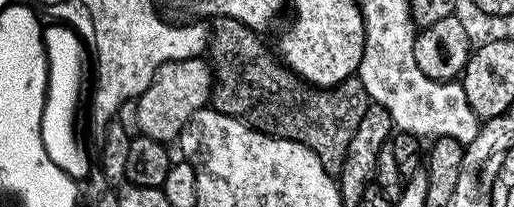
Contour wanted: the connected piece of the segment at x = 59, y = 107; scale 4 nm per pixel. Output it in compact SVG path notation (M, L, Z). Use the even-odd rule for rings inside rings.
M65 24L56 30L49 30L45 35L45 57L48 62L48 90L45 95L44 112L42 114L42 142L48 157L60 166L73 179L84 179L89 168L85 157L81 156L73 138L73 120L77 106L77 80L81 72L81 44L76 34Z

